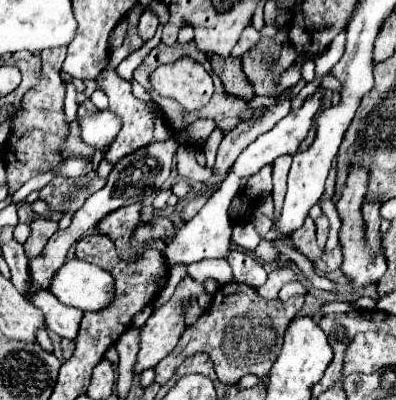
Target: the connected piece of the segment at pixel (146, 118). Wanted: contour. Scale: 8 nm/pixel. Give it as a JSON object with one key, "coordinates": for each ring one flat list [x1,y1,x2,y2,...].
{"coordinates":[[106,69,106,71,100,75,100,85,102,85,102,91,104,91,104,93,108,95,108,99,110,99,110,111,116,113,116,115,120,117,120,121,122,121,122,129,120,129,118,137,114,139,114,143,110,145,110,149,108,149,106,155,104,155,104,159,106,159,108,163,116,165,124,155,128,155,128,153,132,153,132,151,136,151,136,149,140,149,140,147,144,147,144,145,148,145,148,143,154,141,154,139,152,139,152,129,154,129,154,125,152,125,152,113,148,113,146,107,132,95,130,83,124,81,124,79,120,79,120,77,114,73,114,69]]}

